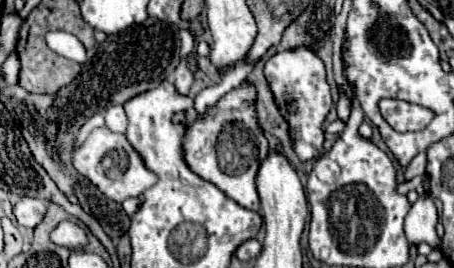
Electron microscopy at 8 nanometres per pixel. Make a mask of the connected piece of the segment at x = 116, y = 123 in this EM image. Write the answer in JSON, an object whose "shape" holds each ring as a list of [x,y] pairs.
{"shape":[[[114,105],[110,107],[106,113],[106,127],[114,133],[124,133],[126,127],[128,127],[128,119],[126,119],[126,113],[124,113],[124,107],[122,105]]]}

